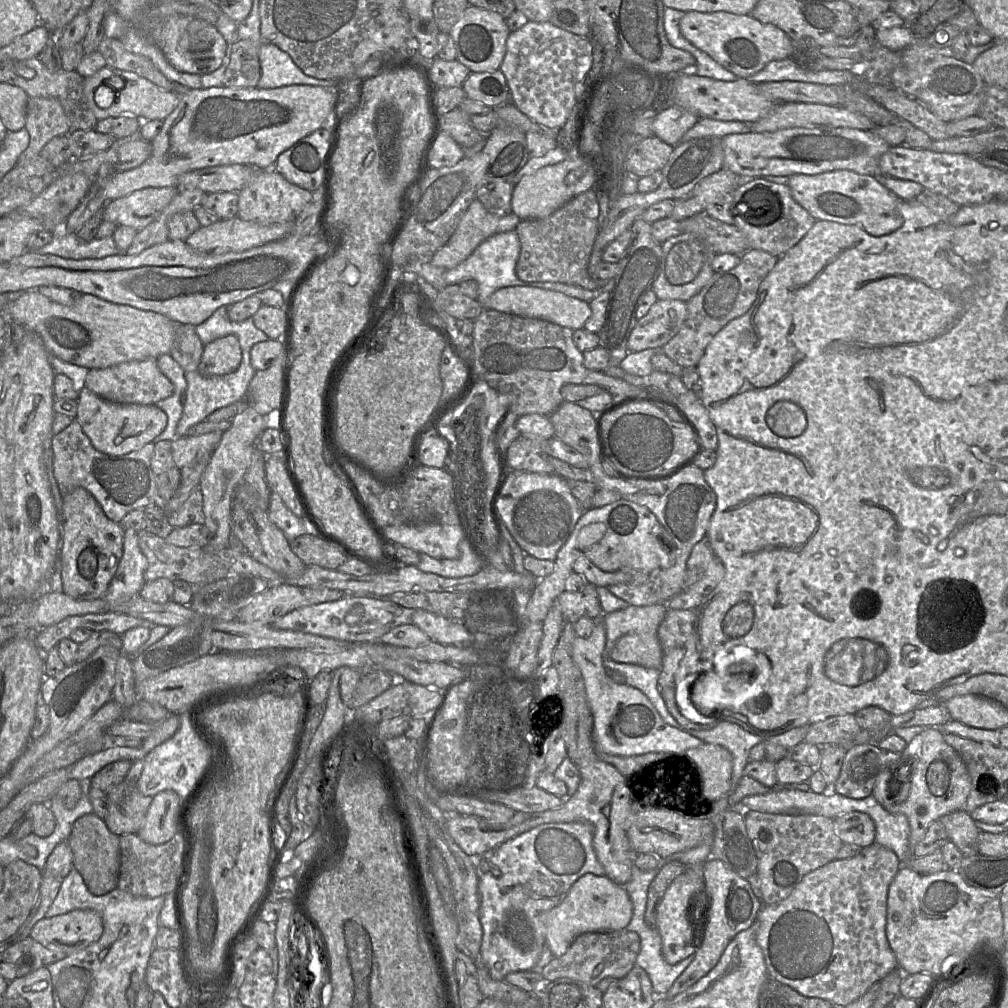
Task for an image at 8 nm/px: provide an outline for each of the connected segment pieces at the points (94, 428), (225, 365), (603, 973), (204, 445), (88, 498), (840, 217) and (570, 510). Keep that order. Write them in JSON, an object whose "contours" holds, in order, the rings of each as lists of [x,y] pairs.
{"contours":[[[[87,387],[79,391],[76,419],[93,447],[107,455],[122,456],[142,448],[167,425],[166,413],[155,404],[121,404],[107,401]]],[[[227,335],[204,345],[198,371],[204,376],[229,374],[239,367],[241,359],[238,338]]],[[[626,928],[612,932],[589,932],[578,936],[568,950],[561,956],[553,958],[542,969],[546,981],[559,978],[571,978],[596,986],[602,979],[625,977],[636,965],[640,951],[640,937],[636,932]]],[[[215,431],[199,436],[181,436],[171,441],[172,457],[179,469],[201,458],[210,458],[224,432]]],[[[77,487],[62,497],[59,519],[62,529],[59,562],[63,593],[77,600],[102,597],[122,557],[123,527],[107,518],[93,495],[83,487]]],[[[834,170],[814,175],[793,174],[788,177],[793,198],[816,220],[828,220],[858,226],[872,236],[882,236],[903,223],[902,201],[882,186],[875,177],[850,170]]],[[[516,470],[508,471],[503,487],[499,492],[496,506],[505,526],[525,555],[552,561],[555,561],[559,549],[568,540],[584,511],[571,493],[568,480],[555,473],[538,474]]]]}

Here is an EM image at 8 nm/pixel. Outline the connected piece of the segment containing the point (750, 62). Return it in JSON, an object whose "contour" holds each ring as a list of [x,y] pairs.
{"contour":[[[690,11],[681,18],[679,29],[692,45],[742,79],[748,79],[771,61],[788,58],[792,51],[791,39],[786,33],[773,24],[759,22],[750,15]]]}

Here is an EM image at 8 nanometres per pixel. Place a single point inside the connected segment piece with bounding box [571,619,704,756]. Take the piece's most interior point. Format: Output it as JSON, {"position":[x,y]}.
{"position":[625,722]}

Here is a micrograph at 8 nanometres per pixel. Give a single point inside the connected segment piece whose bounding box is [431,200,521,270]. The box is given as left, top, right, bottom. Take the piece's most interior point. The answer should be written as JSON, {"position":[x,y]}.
{"position":[477,224]}

